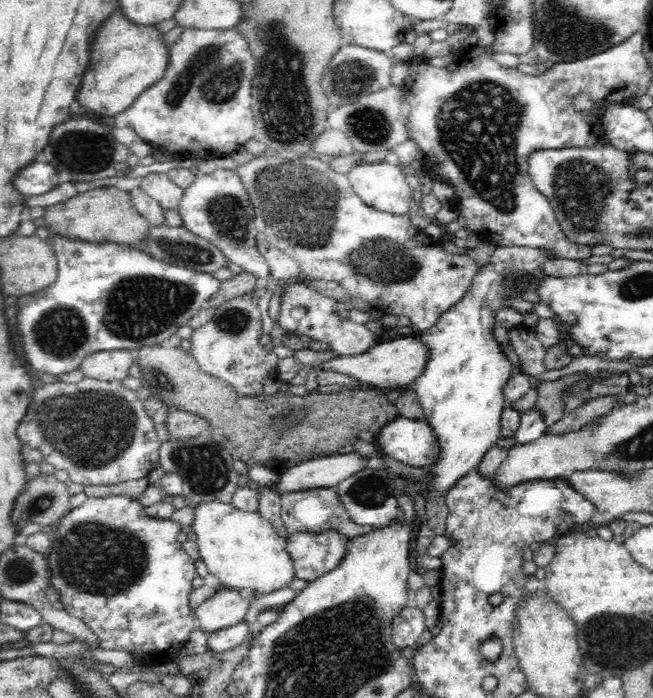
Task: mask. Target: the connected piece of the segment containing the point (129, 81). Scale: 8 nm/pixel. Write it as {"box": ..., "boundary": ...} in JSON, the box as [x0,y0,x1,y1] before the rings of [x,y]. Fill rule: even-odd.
{"box":[76,9,169,116],"boundary":[[[119,9],[110,15],[94,37],[92,60],[78,88],[76,103],[102,116],[114,116],[132,106],[132,102],[164,76],[169,66],[169,50],[163,33],[155,25],[138,25]]]}

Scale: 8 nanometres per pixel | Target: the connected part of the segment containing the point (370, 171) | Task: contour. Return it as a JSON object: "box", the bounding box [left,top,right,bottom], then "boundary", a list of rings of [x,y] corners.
{"box":[347,161,413,214],"boundary":[[[386,161],[354,165],[347,177],[353,191],[367,206],[388,214],[409,214],[413,190],[406,181],[402,166]]]}

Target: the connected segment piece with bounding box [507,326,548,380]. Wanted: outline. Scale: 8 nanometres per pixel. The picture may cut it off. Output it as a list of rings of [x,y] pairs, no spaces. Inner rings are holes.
[[[516,326],[507,329],[507,332],[511,346],[520,359],[519,370],[533,380],[536,380],[542,372],[548,371],[544,366],[547,348],[540,343],[532,330]]]

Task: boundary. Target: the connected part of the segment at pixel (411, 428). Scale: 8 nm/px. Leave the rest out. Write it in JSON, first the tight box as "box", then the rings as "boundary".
{"box":[374,415,439,467],"boundary":[[[399,415],[374,433],[375,446],[398,462],[430,467],[439,457],[438,439],[426,418],[404,418]]]}

